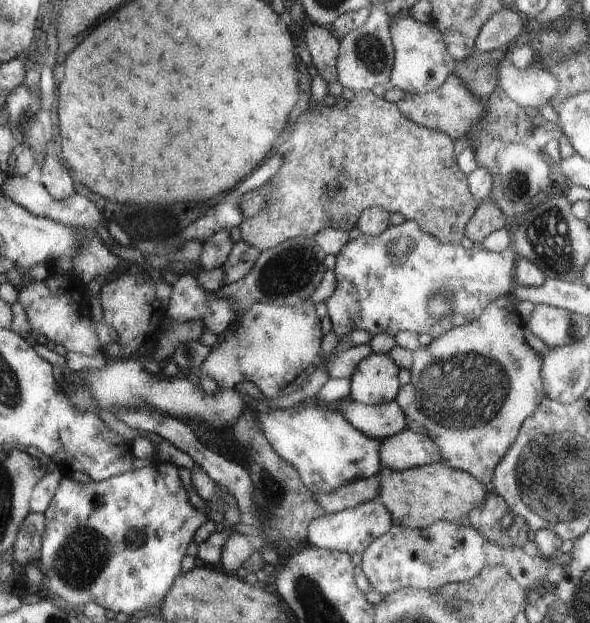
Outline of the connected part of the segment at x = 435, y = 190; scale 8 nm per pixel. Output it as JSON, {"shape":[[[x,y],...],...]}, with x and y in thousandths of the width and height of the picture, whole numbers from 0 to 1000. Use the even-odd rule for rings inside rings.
{"shape":[[[629,144],[603,146],[598,159],[580,161],[568,169],[534,165],[514,181],[514,188],[517,191],[510,197],[500,194],[500,204],[486,220],[493,226],[493,239],[480,249],[476,268],[453,291],[453,332],[432,348],[410,350],[402,361],[405,387],[446,403],[483,384],[529,382],[551,364],[592,371],[603,360],[608,343],[629,329],[705,356],[710,371],[747,390],[781,387],[786,364],[810,324],[798,316],[788,297],[790,281],[771,262],[768,230],[759,217],[686,191],[668,165],[632,152]]]}

